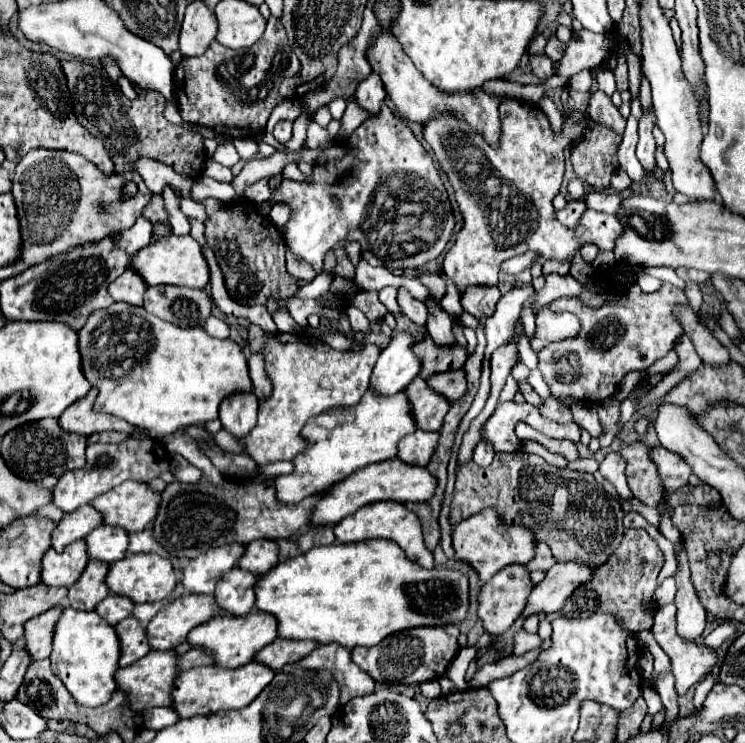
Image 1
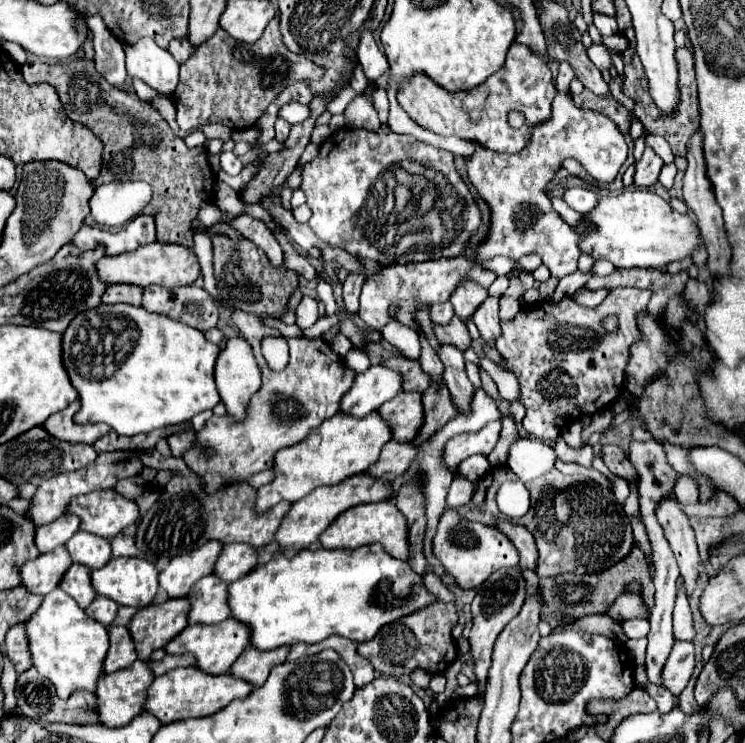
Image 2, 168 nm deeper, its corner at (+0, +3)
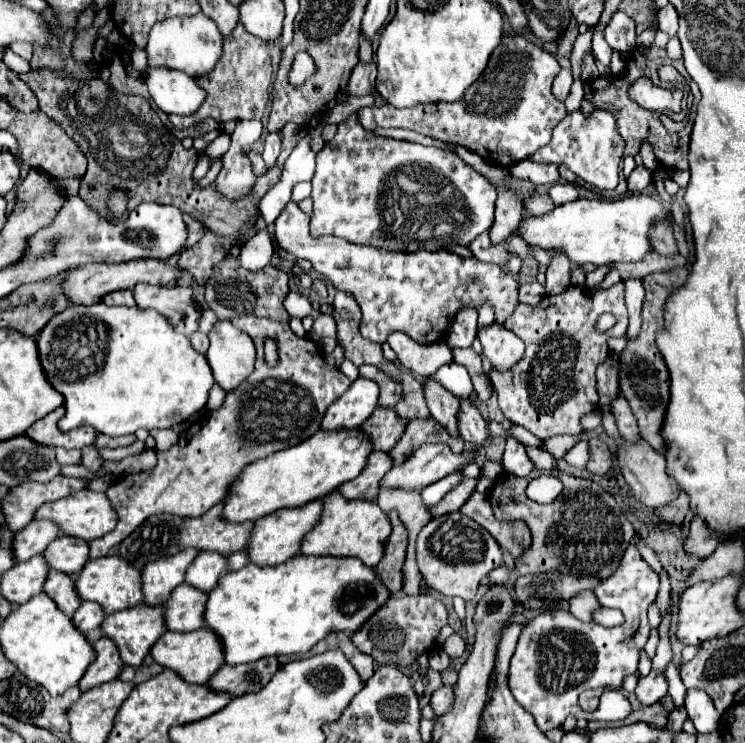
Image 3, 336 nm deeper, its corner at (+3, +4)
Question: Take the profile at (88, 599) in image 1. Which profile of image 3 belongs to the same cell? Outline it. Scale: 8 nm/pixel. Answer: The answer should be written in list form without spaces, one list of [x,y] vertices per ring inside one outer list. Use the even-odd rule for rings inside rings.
[[[49,570],[47,574],[47,580],[45,580],[45,586],[43,586],[43,592],[47,596],[51,596],[51,600],[55,604],[59,604],[59,610],[63,610],[65,616],[73,616],[73,612],[79,608],[81,600],[75,592],[75,582],[71,576],[63,574],[63,572],[53,572]]]

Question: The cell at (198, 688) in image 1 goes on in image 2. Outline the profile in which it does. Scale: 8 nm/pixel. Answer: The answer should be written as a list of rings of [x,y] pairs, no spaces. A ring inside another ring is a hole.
[[[196,665],[178,667],[170,673],[164,673],[162,677],[156,677],[156,681],[150,685],[146,711],[156,715],[162,723],[172,723],[188,717],[206,717],[226,707],[232,699],[246,699],[252,693],[252,689],[254,685],[234,675],[208,675]]]

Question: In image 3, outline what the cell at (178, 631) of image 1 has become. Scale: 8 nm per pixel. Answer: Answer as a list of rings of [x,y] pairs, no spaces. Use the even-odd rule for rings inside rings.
[[[145,604],[109,614],[101,624],[101,634],[115,642],[125,666],[141,666],[149,648],[165,632],[163,608]]]

